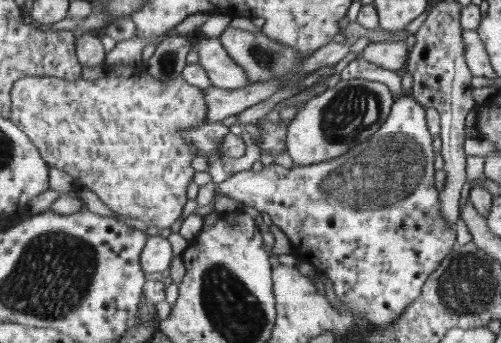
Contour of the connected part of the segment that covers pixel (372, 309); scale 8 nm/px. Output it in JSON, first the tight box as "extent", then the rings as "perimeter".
{"extent":[215,95,457,326],"perimeter":[[[411,95],[399,98],[393,105],[393,110],[378,131],[375,132],[365,143],[355,146],[349,153],[341,155],[330,161],[325,161],[316,165],[297,166],[293,165],[290,169],[285,169],[281,165],[271,164],[264,167],[260,172],[245,171],[234,174],[227,181],[215,186],[215,192],[227,195],[237,202],[240,206],[247,206],[259,212],[266,212],[273,223],[283,231],[290,243],[291,253],[302,262],[312,263],[321,274],[331,279],[333,289],[337,299],[355,313],[357,318],[368,319],[373,325],[381,326],[393,323],[411,306],[422,294],[424,285],[429,276],[440,266],[440,263],[449,255],[453,246],[457,243],[457,235],[452,225],[448,224],[441,209],[440,189],[435,187],[435,156],[433,151],[433,136],[428,126],[426,108],[420,105]]]}

